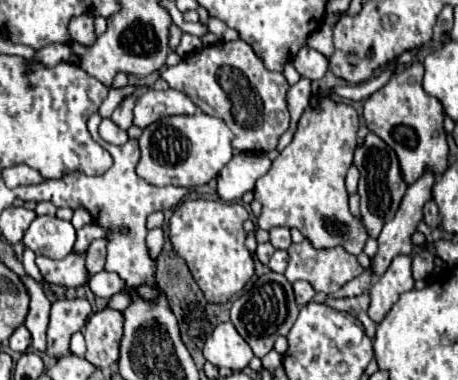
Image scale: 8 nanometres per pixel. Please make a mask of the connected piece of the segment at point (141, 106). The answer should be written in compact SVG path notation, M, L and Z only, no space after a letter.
M146 90L142 96L138 96L136 106L134 106L134 126L146 128L148 124L164 118L164 116L174 116L174 114L196 114L198 108L194 102L178 90L166 90L166 92L156 92L156 90Z

